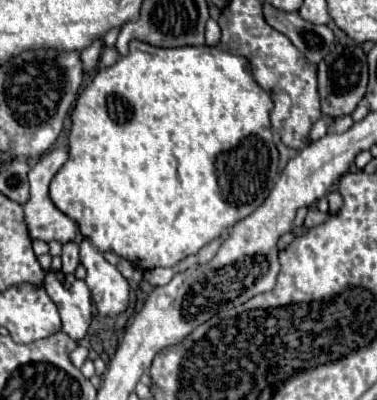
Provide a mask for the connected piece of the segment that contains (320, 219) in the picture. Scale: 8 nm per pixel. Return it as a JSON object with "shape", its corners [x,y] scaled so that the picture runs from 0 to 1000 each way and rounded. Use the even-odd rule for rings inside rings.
{"shape":[[[825,518],[814,543],[809,543],[809,568],[836,568],[836,563],[851,563],[862,558],[873,543],[873,533],[851,533],[841,518]]]}

